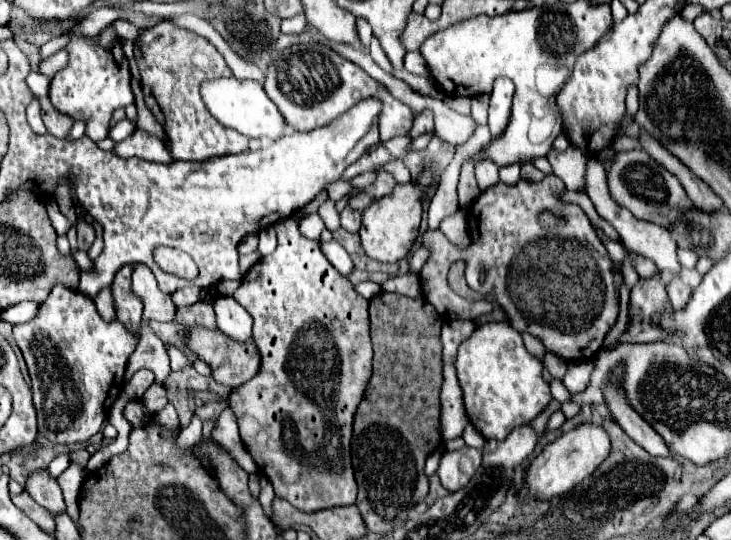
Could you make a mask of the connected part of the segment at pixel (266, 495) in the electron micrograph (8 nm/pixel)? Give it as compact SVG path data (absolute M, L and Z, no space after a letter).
M259 472L260 476L260 495L259 495L259 502L265 511L265 515L272 520L272 501L275 497L274 489L266 479L266 477Z

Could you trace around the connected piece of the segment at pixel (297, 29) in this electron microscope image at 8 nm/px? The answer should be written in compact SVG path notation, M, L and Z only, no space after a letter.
M299 13L281 23L281 33L301 33L305 29L305 25L307 25L307 19L303 13Z

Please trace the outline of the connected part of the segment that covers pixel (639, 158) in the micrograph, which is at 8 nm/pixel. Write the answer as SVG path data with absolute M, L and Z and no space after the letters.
M641 149L621 151L615 155L611 169L607 171L607 185L609 195L621 207L629 209L637 219L645 219L661 227L669 227L685 207L693 205L683 191L679 179L671 175L661 163L655 163L655 159L651 159L651 155Z

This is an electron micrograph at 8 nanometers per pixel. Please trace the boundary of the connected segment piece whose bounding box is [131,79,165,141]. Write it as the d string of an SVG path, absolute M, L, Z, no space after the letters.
M132 79L131 88L135 96L135 105L137 105L137 129L147 131L149 135L155 135L155 137L159 137L161 141L165 141L165 131L163 131L163 127L155 121L155 117L151 115L151 111L145 107L140 84Z

